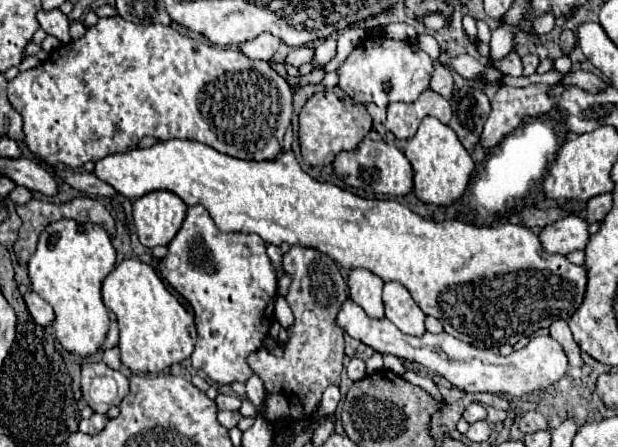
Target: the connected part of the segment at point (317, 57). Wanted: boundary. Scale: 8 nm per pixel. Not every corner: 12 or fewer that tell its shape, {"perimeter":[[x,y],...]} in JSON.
{"perimeter":[[321,39],[311,61],[301,65],[303,75],[327,65],[335,57],[335,39]]}

